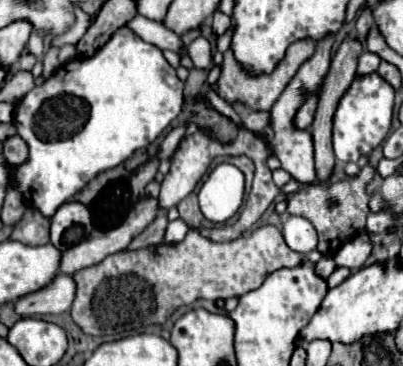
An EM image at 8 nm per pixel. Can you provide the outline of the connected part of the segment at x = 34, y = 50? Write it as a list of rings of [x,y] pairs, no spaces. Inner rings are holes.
[[[32,32],[27,43],[29,53],[33,54],[38,61],[42,61],[44,57],[44,44],[43,38],[38,36],[37,33]]]

